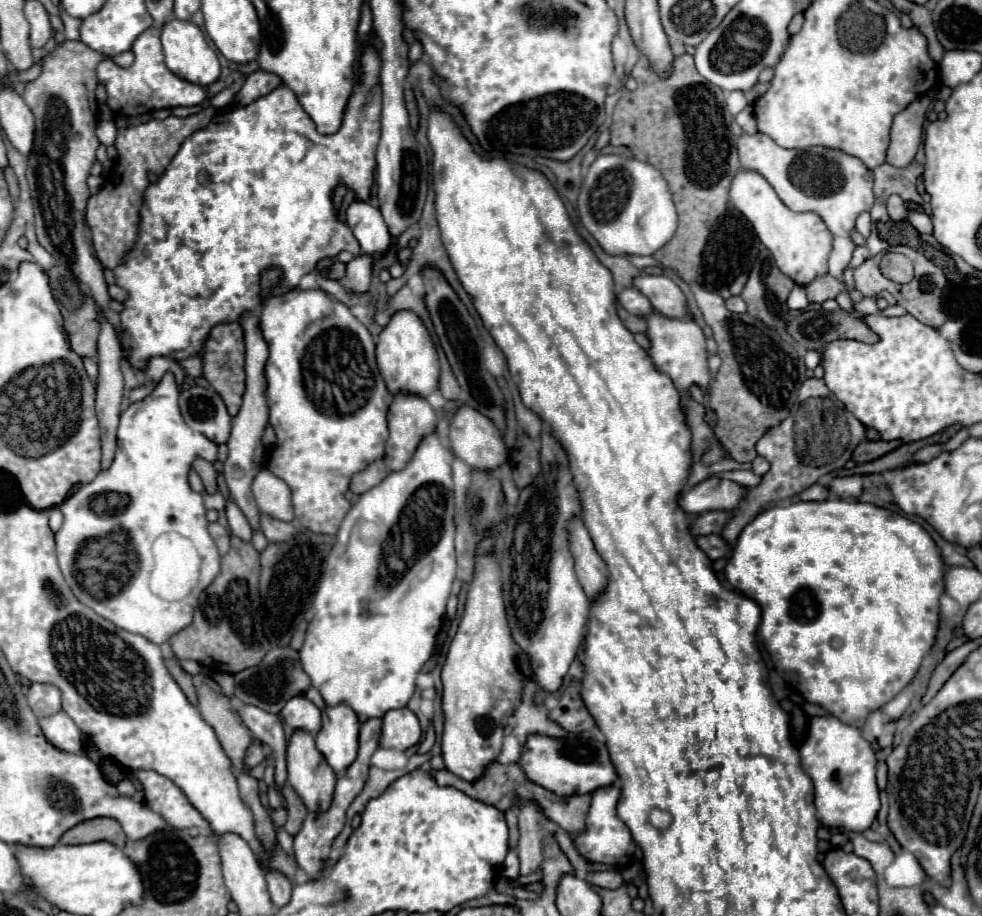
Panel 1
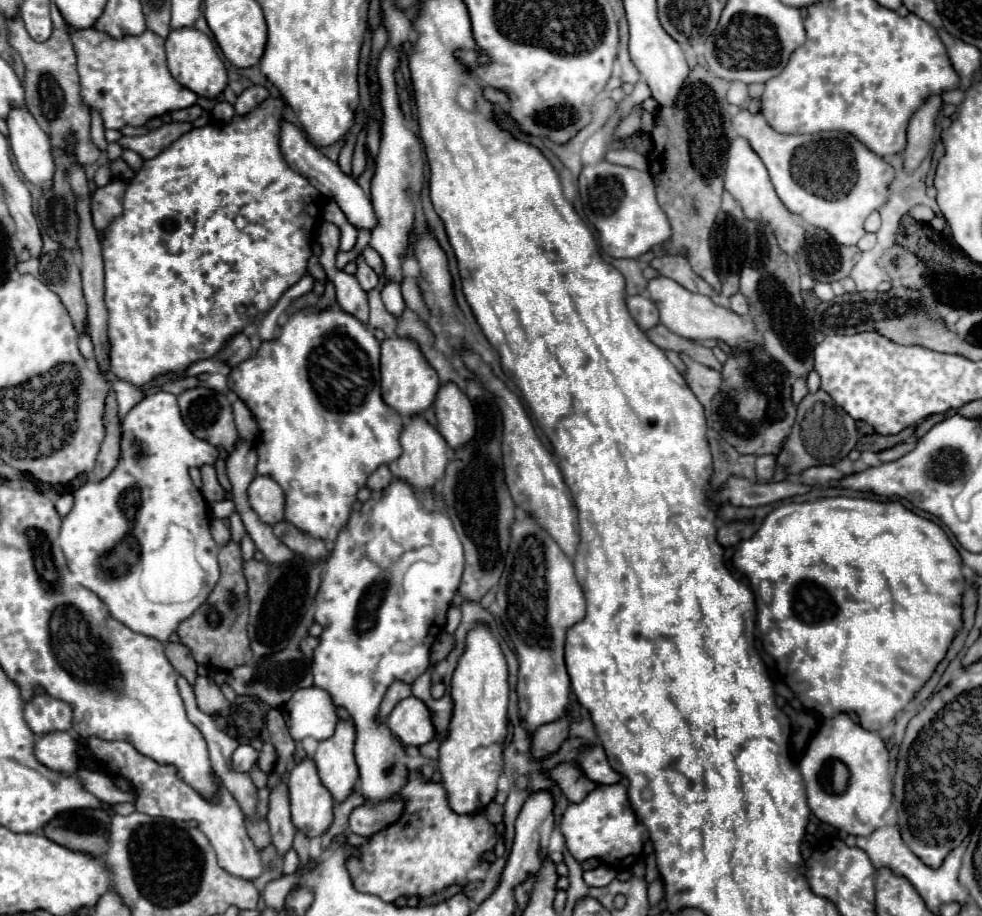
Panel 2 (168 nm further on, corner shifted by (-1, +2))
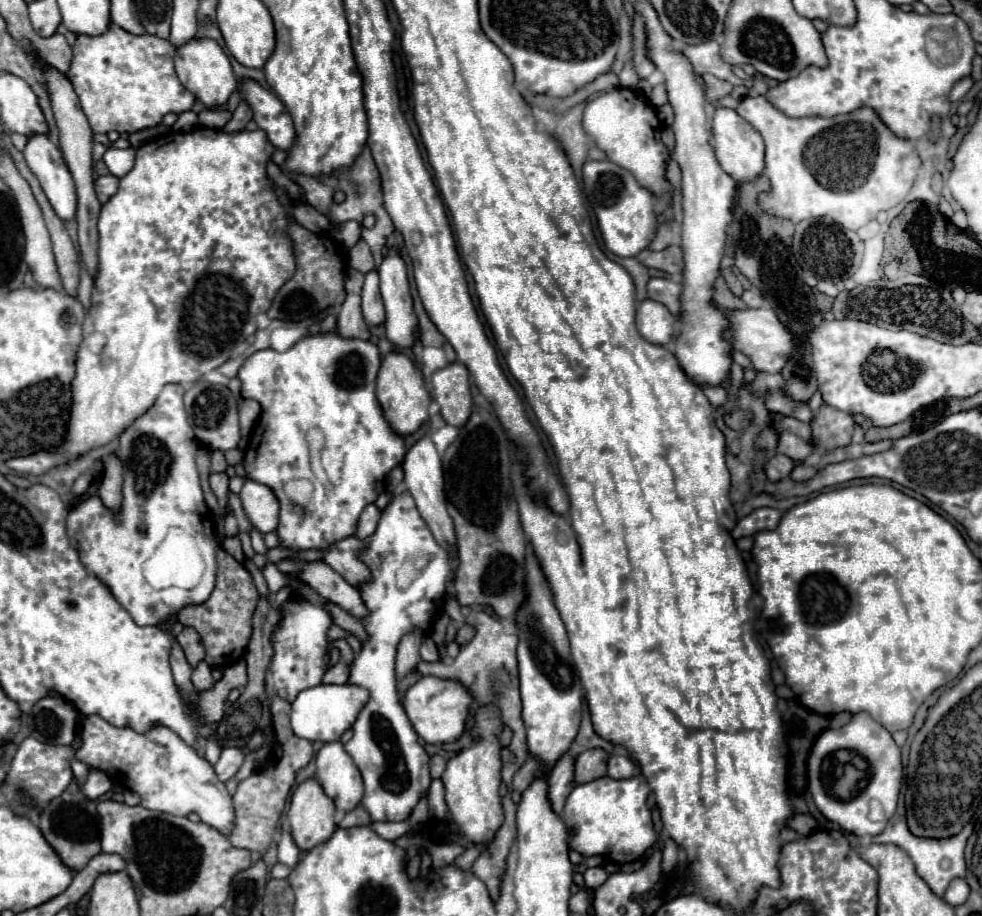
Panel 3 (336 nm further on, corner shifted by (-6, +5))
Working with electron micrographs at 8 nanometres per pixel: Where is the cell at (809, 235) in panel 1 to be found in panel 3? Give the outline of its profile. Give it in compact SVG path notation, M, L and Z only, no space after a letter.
M718 106L714 110L714 114L712 114L712 140L714 140L716 158L722 166L722 170L728 172L736 182L754 180L756 176L762 174L762 170L764 170L764 140L754 130L754 126L750 126L748 122L744 122L744 118L740 118L736 114L734 108Z

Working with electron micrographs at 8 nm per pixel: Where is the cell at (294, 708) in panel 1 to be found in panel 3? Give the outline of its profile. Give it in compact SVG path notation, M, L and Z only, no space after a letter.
M320 684L314 688L302 690L296 700L292 702L290 722L296 736L306 740L320 740L320 742L334 742L340 740L340 736L352 728L356 722L360 710L368 702L368 690L354 684Z

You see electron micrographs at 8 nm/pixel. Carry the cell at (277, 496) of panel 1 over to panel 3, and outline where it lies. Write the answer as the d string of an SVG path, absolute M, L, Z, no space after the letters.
M246 480L240 490L240 502L250 524L258 532L266 534L276 530L280 506L274 492L268 486L254 480Z

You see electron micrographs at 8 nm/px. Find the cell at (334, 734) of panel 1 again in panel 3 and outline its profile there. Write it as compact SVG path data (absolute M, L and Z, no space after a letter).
M328 742L316 754L316 780L322 786L322 790L326 792L326 796L334 800L336 810L340 810L340 812L352 812L362 800L364 786L362 786L360 770L352 762L350 754L344 750L342 742Z

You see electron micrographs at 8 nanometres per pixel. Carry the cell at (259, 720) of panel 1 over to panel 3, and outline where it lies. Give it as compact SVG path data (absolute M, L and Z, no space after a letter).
M282 830L280 842L278 842L278 862L282 862L282 864L294 868L294 866L298 864L298 860L300 860L300 850L298 850L298 846L294 844L290 832L288 832L288 830Z

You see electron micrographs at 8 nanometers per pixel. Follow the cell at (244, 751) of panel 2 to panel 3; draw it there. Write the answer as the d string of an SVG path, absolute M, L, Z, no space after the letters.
M222 748L220 760L214 764L216 776L218 776L222 782L230 780L230 778L238 772L242 760L244 760L244 752L242 752L242 750L238 750L238 748Z

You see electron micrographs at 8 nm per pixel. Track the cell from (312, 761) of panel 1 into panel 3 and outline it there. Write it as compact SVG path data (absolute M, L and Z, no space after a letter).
M310 778L302 782L292 794L288 822L296 846L304 852L320 842L326 842L336 830L334 802L324 794L322 786Z

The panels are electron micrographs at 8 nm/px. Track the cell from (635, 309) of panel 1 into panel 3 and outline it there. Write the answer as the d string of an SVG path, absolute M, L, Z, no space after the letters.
M644 300L642 304L638 304L636 326L644 340L658 346L668 346L676 330L676 318L664 304L656 300Z

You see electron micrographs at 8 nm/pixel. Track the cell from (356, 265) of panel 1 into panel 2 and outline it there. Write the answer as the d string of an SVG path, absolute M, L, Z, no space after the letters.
M333 261L323 263L323 269L325 269L327 277L335 283L339 307L343 311L355 315L359 321L367 323L367 319L369 319L369 297L367 297L367 291L363 291L363 287L359 285L357 277L347 275L345 271L337 271Z

